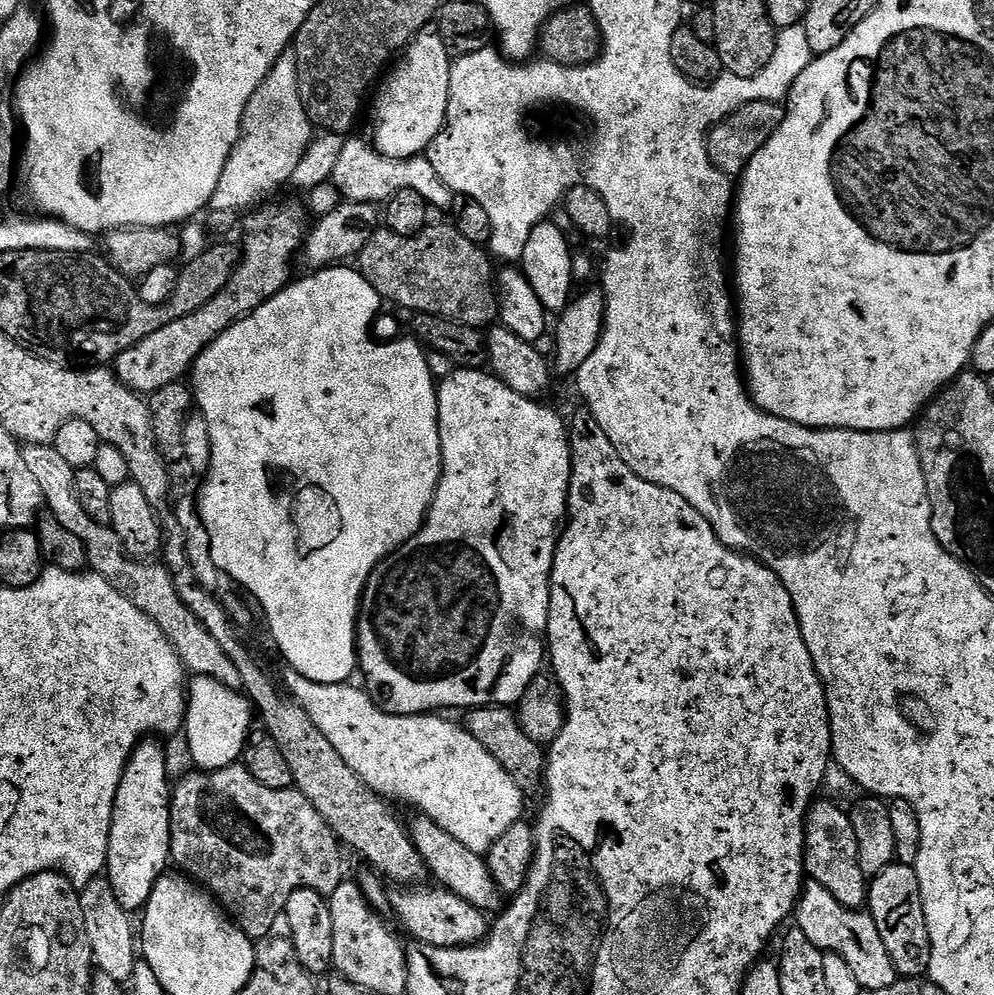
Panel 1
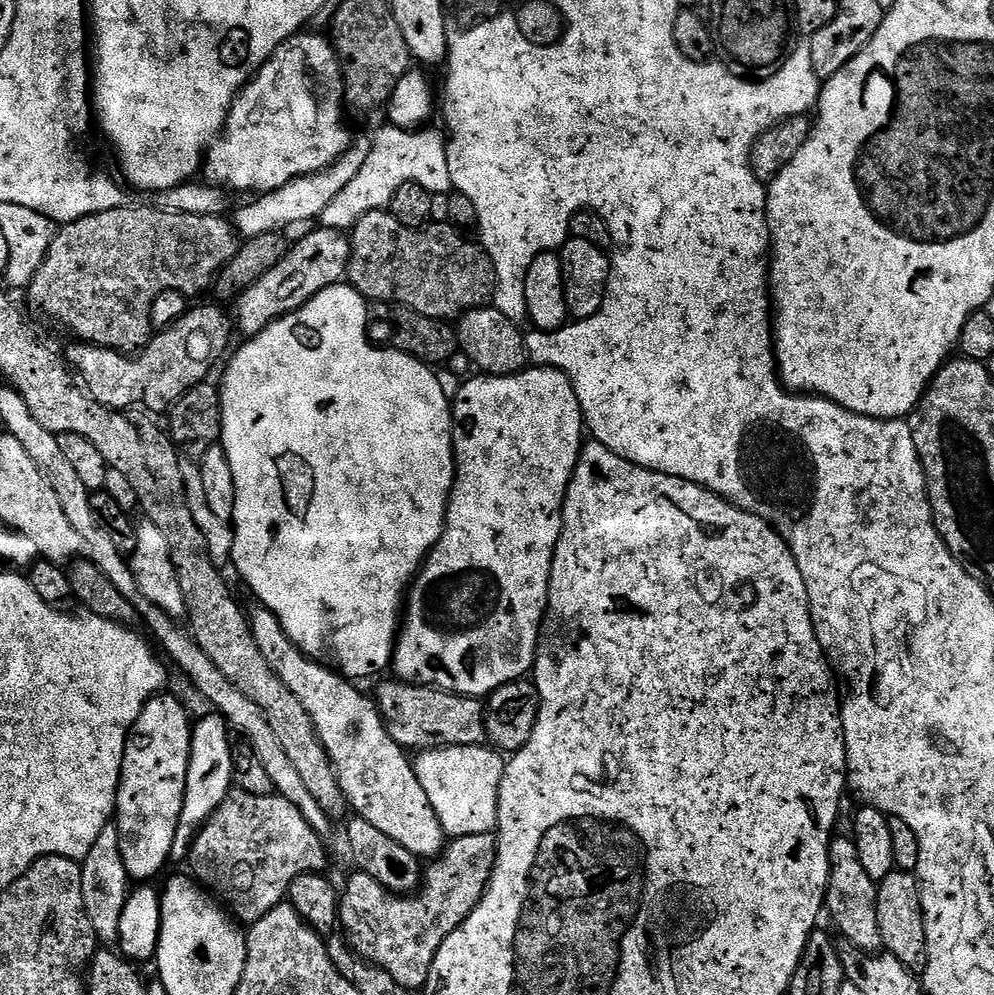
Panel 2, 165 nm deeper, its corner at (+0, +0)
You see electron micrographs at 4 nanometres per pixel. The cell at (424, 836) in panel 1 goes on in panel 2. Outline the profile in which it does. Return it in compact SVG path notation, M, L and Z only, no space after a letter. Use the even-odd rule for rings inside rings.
M256 606L250 612L250 627L254 642L258 642L258 650L262 650L262 658L290 686L292 693L306 706L306 714L310 714L310 722L322 742L328 755L332 769L336 771L338 782L344 791L344 798L349 809L352 808L359 819L370 822L374 830L382 830L398 842L398 846L406 846L410 854L421 858L436 858L446 847L446 837L442 830L442 822L438 822L438 814L430 806L430 798L426 798L426 790L422 790L422 782L418 782L415 763L409 753L400 747L398 742L388 732L384 720L380 717L380 710L371 699L368 700L359 692L355 683L349 682L339 672L327 664L320 664L317 660L310 660L302 649L292 641L282 630L278 618L271 610L263 606Z

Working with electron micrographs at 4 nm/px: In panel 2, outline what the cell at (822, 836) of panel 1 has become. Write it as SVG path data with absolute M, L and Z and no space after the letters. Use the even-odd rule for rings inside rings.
M837 835L830 846L830 874L828 875L827 915L832 915L836 928L843 939L858 950L869 954L881 951L880 931L878 930L878 910L876 909L877 881L866 874L858 859L858 846L851 835Z

